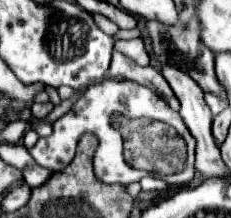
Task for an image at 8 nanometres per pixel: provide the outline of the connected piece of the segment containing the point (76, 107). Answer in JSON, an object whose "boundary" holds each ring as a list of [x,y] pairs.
{"boundary":[[[107,80],[99,86],[89,88],[73,104],[73,108],[53,124],[53,134],[47,136],[47,138],[39,138],[37,144],[33,148],[29,148],[29,154],[33,156],[33,160],[39,166],[49,168],[53,172],[59,172],[59,168],[63,170],[73,160],[77,140],[85,132],[93,132],[99,138],[99,146],[97,146],[95,156],[93,156],[93,168],[95,168],[95,176],[105,184],[117,184],[119,182],[119,184],[127,186],[131,182],[139,182],[143,176],[165,178],[165,176],[173,176],[173,174],[179,174],[179,184],[189,184],[193,174],[195,174],[195,168],[193,168],[195,138],[187,130],[181,114],[171,110],[161,96],[157,96],[153,90],[149,90],[141,84]]]}

